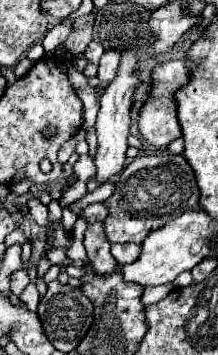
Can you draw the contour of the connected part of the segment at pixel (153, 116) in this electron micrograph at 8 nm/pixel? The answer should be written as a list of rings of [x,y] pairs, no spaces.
[[[168,61],[168,63],[156,65],[156,69],[152,73],[154,87],[150,91],[150,101],[144,105],[140,121],[138,121],[144,141],[150,143],[152,147],[166,149],[166,145],[170,141],[182,137],[182,131],[180,131],[180,125],[178,125],[178,113],[174,109],[174,93],[178,89],[182,89],[182,85],[186,85],[186,77],[188,75],[190,75],[190,69],[188,69],[186,61]]]

